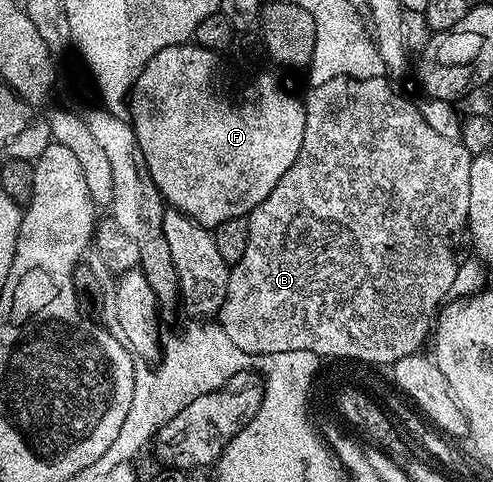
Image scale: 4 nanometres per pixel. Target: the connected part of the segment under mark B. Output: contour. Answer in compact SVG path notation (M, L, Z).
M337 77L336 79L326 79L326 83L318 83L311 86L307 90L309 92L308 97L305 96L303 98L304 110L306 111L306 135L302 139L302 151L298 151L298 159L294 159L290 171L286 171L286 175L282 175L282 179L278 179L274 191L270 191L270 195L266 195L266 199L262 199L262 203L258 203L258 207L248 214L246 218L248 223L246 255L242 255L242 259L238 259L229 268L226 297L218 314L218 324L221 329L226 331L226 335L230 335L230 340L234 342L234 347L242 347L242 351L251 353L253 358L259 359L265 355L285 353L286 351L310 351L315 357L321 359L327 359L327 357L345 357L348 361L365 361L368 365L390 367L398 359L406 359L406 355L421 352L425 348L423 346L424 340L427 337L429 340L430 334L434 329L434 322L437 320L442 306L449 300L458 268L456 253L452 250L452 236L459 231L460 225L462 229L462 227L468 224L468 212L470 211L470 163L472 162L473 155L460 141L451 141L442 135L438 135L438 131L434 131L434 127L430 127L430 123L426 123L426 119L422 119L419 104L415 100L413 102L407 101L398 90L391 89L388 85L391 84L385 79Z

